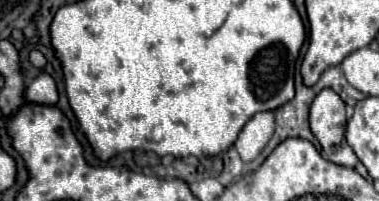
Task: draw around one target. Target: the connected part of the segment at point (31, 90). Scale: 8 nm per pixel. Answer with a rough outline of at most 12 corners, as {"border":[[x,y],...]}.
{"border":[[39,75],[25,91],[27,101],[55,105],[57,87]]}

